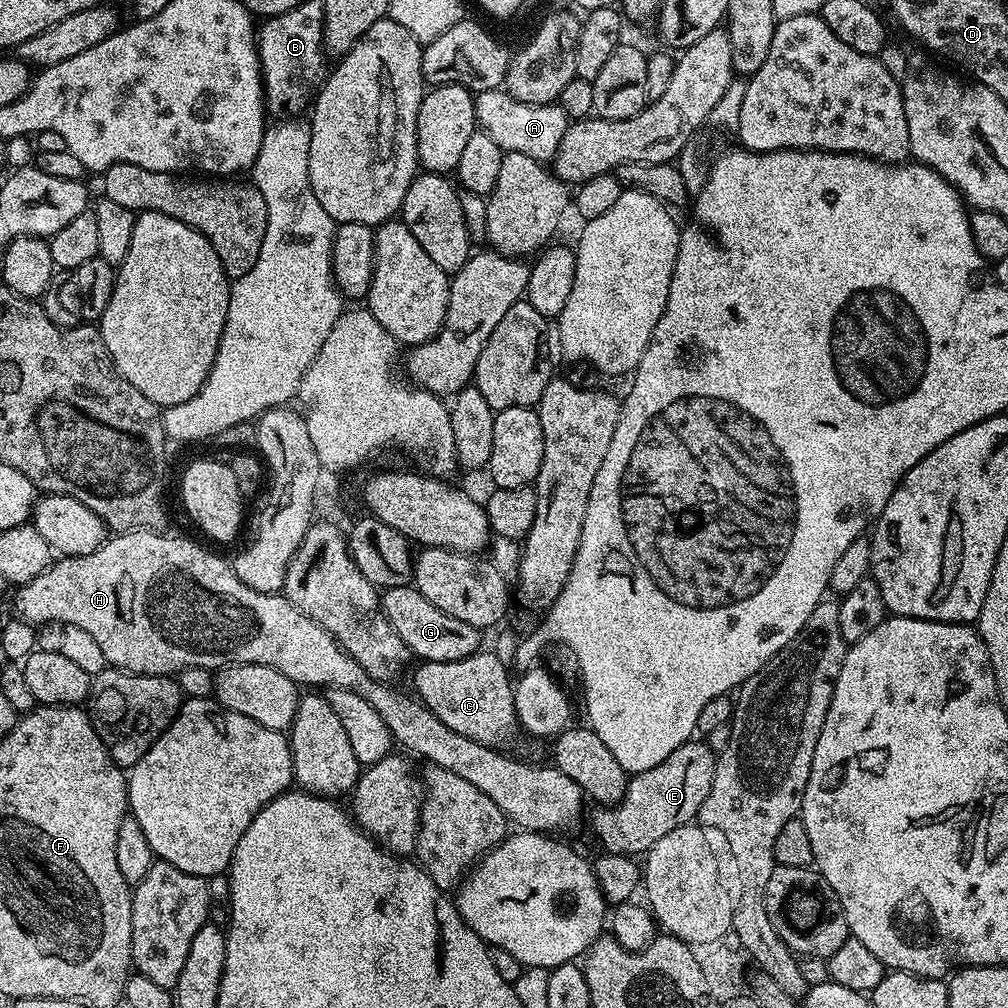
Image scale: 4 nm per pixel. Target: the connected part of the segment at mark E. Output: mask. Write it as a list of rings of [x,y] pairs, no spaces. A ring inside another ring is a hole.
[[[703,739],[687,740],[670,758],[645,772],[637,772],[625,786],[625,796],[611,807],[597,807],[592,816],[592,832],[604,852],[639,857],[647,854],[660,838],[699,817],[702,802],[714,782],[717,753]]]

